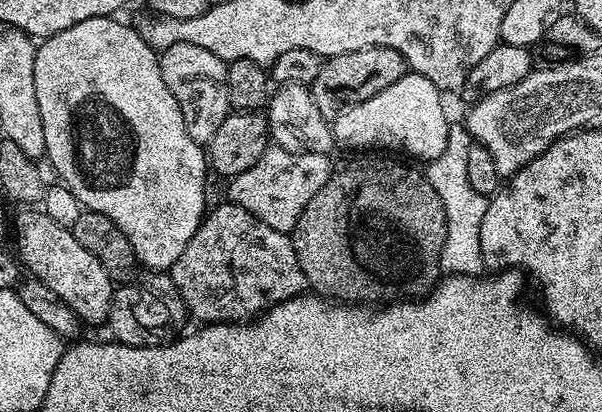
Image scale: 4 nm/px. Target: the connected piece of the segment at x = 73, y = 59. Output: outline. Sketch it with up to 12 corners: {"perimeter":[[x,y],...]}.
{"perimeter":[[119,17],[37,45],[46,158],[171,271],[206,150]]}

